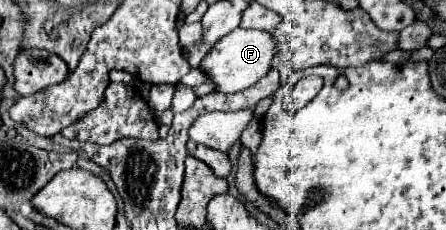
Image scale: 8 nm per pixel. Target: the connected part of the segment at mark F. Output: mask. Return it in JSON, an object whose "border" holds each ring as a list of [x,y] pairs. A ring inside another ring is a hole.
{"border":[[[237,27],[211,47],[207,57],[201,61],[201,69],[211,75],[213,83],[217,85],[217,91],[237,93],[241,89],[255,85],[263,75],[267,75],[275,53],[277,53],[277,41],[271,33]]]}

